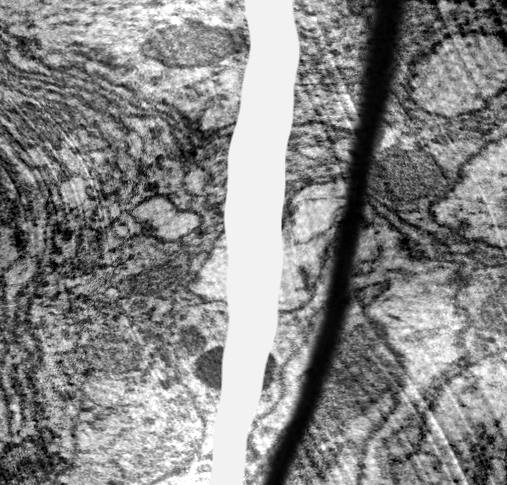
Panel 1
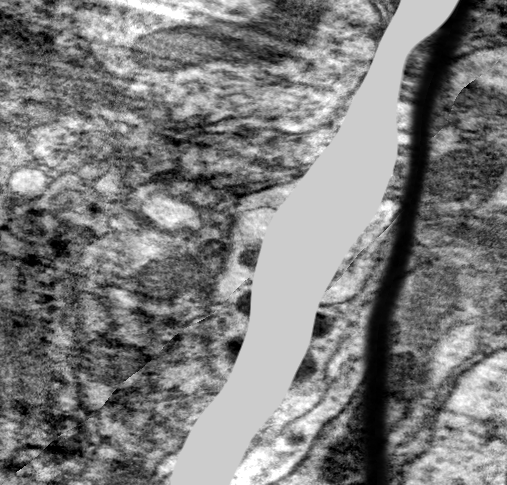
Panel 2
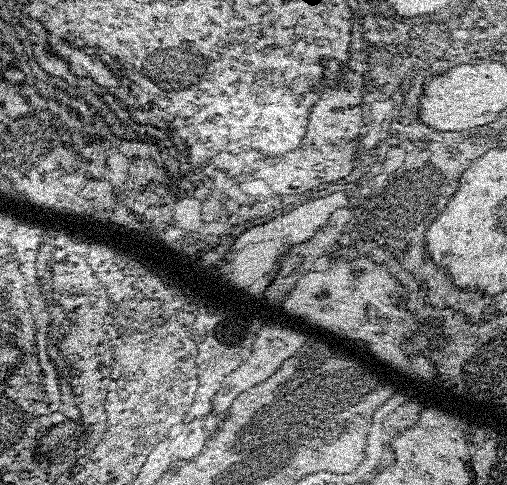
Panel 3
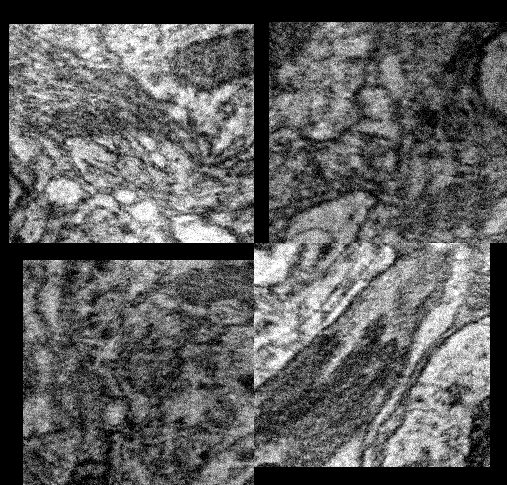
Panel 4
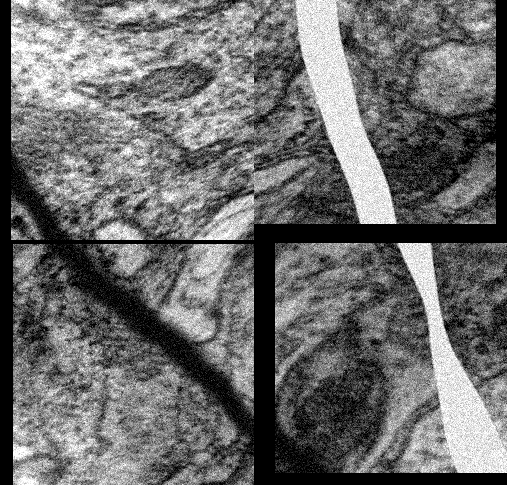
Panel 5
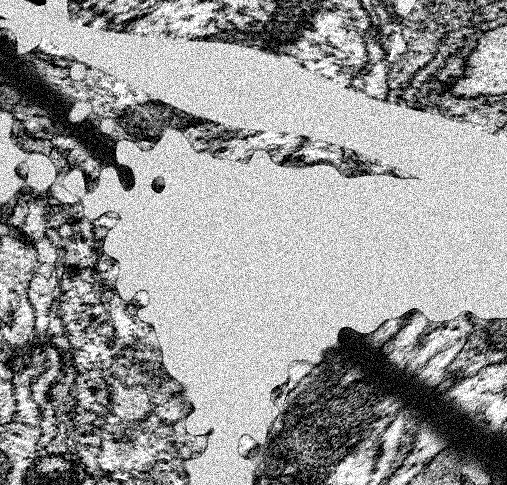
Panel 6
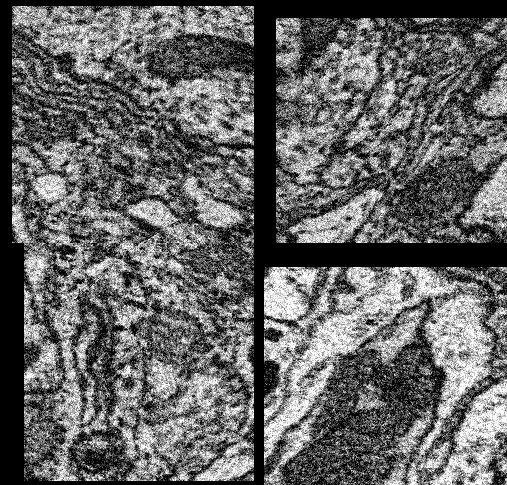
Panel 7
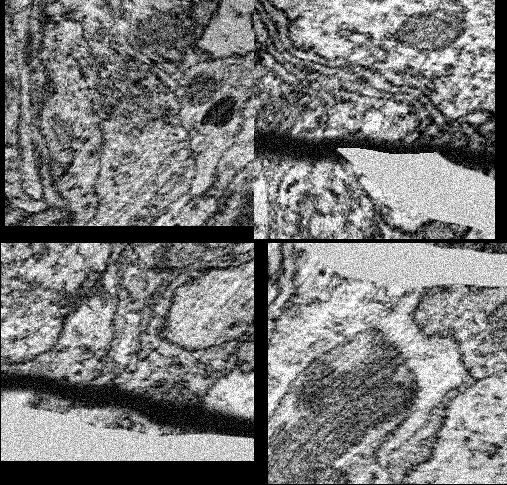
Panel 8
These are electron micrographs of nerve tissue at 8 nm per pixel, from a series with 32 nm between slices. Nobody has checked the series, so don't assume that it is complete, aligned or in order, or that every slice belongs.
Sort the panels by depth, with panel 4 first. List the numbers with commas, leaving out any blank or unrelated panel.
4, 2, 6, 7, 1, 3, 8, 5

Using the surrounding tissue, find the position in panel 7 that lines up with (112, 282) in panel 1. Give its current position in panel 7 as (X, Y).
(166, 253)

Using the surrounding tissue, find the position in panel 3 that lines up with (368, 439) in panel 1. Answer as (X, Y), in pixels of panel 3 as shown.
(379, 412)

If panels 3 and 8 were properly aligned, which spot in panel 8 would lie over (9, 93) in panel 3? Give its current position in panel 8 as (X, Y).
(265, 68)

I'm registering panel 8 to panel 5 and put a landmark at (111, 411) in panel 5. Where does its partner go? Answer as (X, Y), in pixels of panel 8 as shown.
(105, 169)

